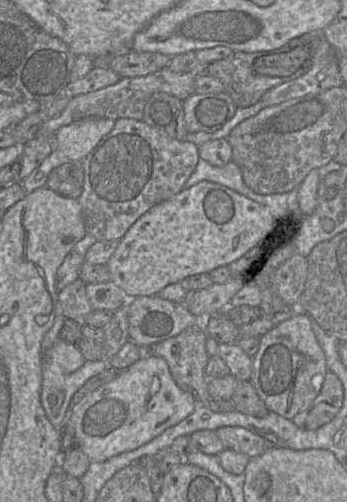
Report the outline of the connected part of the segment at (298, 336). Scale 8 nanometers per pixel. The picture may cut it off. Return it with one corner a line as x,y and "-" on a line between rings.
294,314
261,336
259,341
249,381
269,412
292,420
318,396
328,371
325,354
312,329
310,315

